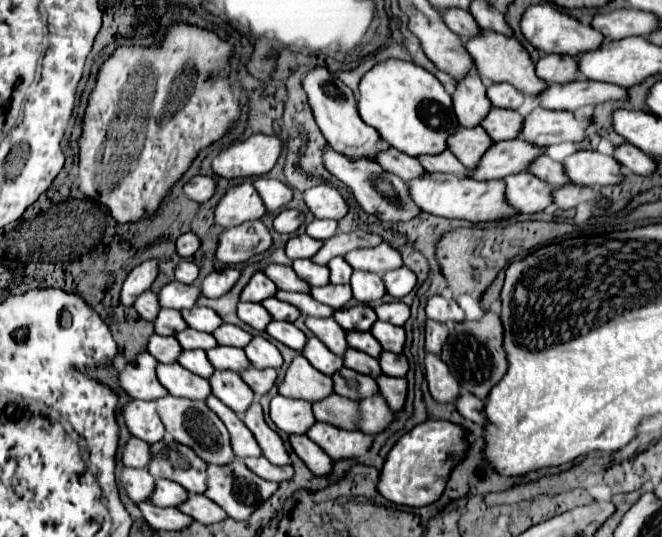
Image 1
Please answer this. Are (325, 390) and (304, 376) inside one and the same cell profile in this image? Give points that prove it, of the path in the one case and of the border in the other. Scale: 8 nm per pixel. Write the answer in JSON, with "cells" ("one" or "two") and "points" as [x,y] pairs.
{"cells":"one","points":[[313,385]]}

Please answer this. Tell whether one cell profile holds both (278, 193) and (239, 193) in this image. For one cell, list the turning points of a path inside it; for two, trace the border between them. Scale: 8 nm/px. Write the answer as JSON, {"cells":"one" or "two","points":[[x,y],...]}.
{"cells":"two","points":[[252,182],[254,188],[256,189],[256,192],[258,192],[259,197],[262,199],[262,202],[264,203],[264,206],[267,208],[268,212]]}

